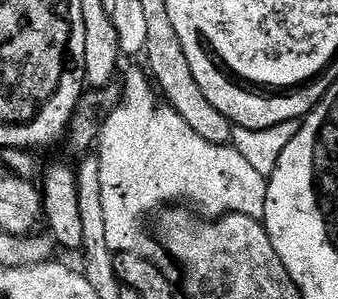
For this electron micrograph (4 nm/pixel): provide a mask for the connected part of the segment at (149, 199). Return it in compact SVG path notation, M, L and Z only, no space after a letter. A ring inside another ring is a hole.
M144 67L131 69L125 80L123 79L121 104L113 111L111 118L107 118L101 137L97 139L95 154L99 158L99 179L103 186L107 246L111 246L114 254L134 252L148 260L160 261L163 249L150 233L149 236L145 233L145 219L178 202L192 206L205 218L247 214L251 218L261 220L265 215L269 189L267 177L258 174L245 161L243 154L239 154L239 150L229 144L216 144L207 142L207 138L199 138L199 134L195 134L195 130L191 130L191 126L187 126L187 122L179 118L175 109L162 99Z

